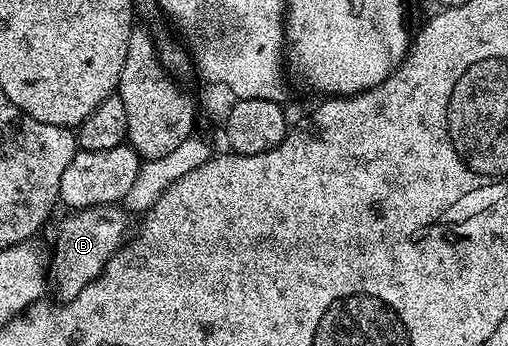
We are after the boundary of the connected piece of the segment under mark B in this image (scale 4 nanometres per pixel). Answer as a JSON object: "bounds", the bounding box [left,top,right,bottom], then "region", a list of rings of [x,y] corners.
{"bounds":[52,204,132,302],"region":[[[121,204],[117,205],[94,205],[91,209],[80,209],[74,212],[71,212],[69,215],[70,217],[66,217],[63,219],[62,222],[58,225],[58,234],[54,237],[54,269],[52,265],[52,289],[55,289],[56,292],[59,293],[61,300],[63,302],[68,302],[72,298],[74,298],[76,295],[80,295],[80,291],[84,291],[84,287],[88,283],[92,283],[95,279],[95,277],[98,277],[100,274],[102,274],[102,268],[106,266],[108,263],[108,259],[114,254],[117,249],[121,249],[123,245],[126,244],[128,238],[131,236],[132,233],[132,225],[130,229],[130,218],[131,214],[127,212],[125,208]]]}

